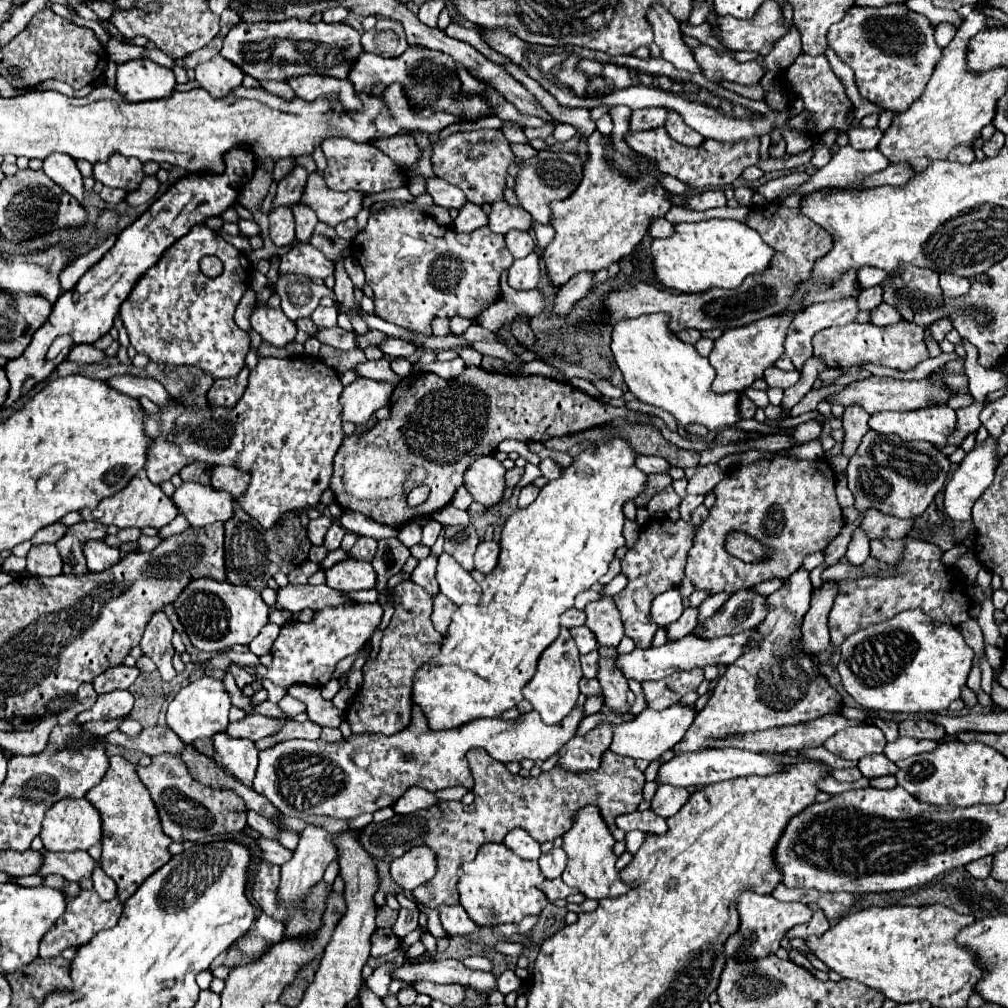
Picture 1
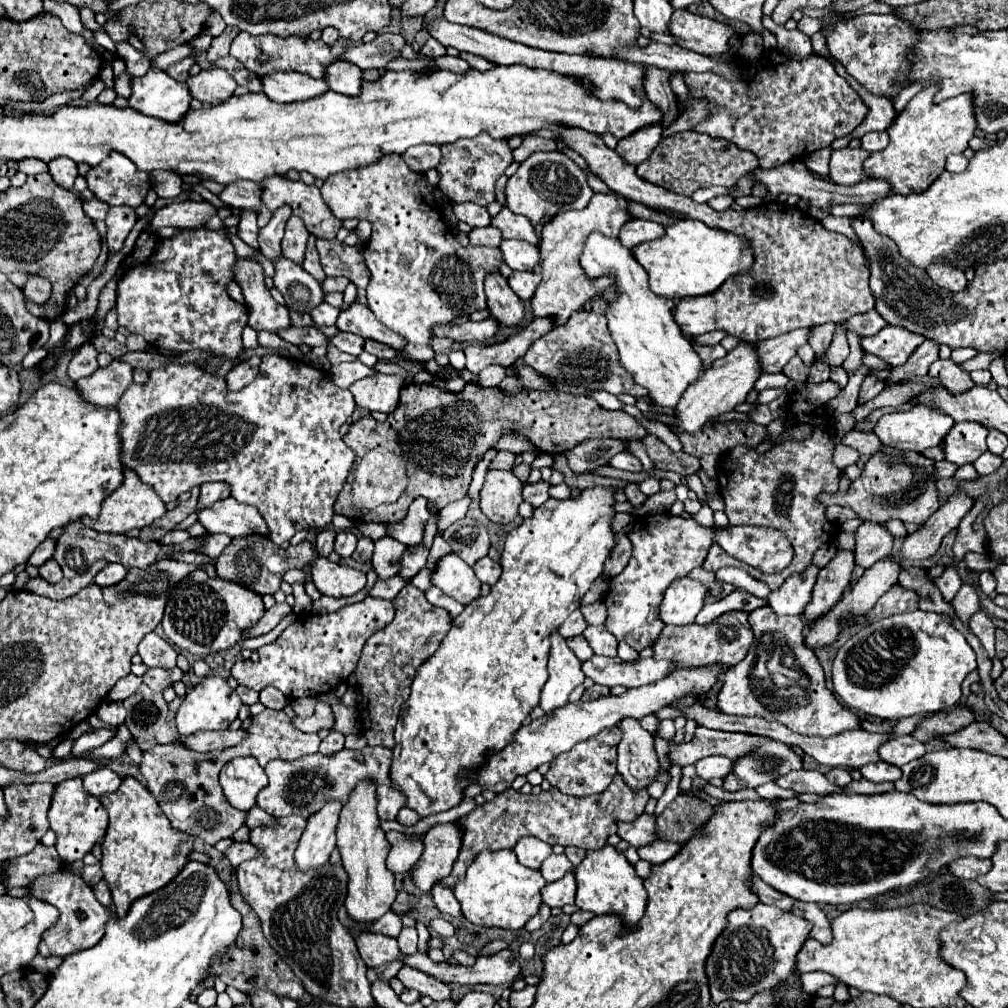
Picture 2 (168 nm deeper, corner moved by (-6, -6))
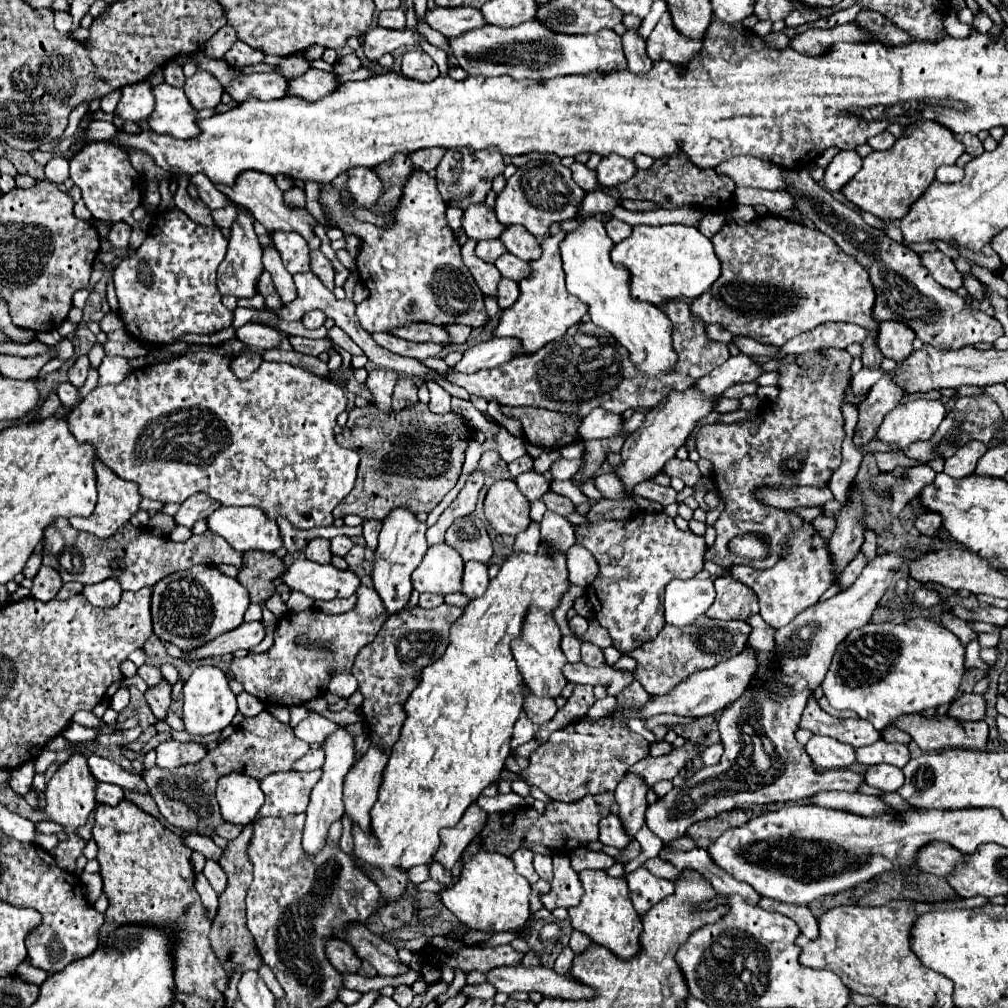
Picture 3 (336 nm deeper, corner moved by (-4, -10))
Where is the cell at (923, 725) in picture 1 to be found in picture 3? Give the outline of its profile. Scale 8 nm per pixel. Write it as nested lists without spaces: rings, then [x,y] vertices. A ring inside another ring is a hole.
[[[975,693],[961,695],[951,703],[947,715],[961,721],[981,721],[985,717],[985,699]]]

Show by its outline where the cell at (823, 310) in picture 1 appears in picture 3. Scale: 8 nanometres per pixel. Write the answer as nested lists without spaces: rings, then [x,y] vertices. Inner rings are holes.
[[[739,353],[737,357],[729,357],[723,365],[701,377],[695,385],[707,395],[707,397],[717,397],[725,389],[737,385],[737,383],[747,383],[755,381],[763,373],[763,365],[755,361],[747,353]]]

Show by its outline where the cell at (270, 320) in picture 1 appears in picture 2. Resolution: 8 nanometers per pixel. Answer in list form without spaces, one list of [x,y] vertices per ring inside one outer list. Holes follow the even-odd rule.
[[[255,257],[237,259],[233,265],[233,281],[241,287],[249,307],[249,327],[255,331],[277,331],[289,327],[289,309],[275,303],[265,287],[265,271]]]

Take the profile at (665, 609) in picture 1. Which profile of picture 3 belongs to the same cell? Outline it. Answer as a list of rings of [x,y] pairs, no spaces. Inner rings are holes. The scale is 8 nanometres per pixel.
[[[673,579],[665,589],[665,621],[673,627],[691,625],[713,605],[715,587],[711,579]]]

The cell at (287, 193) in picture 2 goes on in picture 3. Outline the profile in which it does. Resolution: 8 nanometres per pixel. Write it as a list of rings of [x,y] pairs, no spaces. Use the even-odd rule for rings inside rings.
[[[245,171],[241,173],[241,177],[237,179],[237,183],[233,185],[217,185],[217,189],[221,193],[225,193],[231,201],[247,207],[253,211],[253,215],[257,217],[257,221],[267,229],[267,231],[299,231],[309,249],[319,249],[321,241],[319,237],[315,235],[315,225],[319,223],[305,207],[291,207],[283,201],[283,191],[277,187],[275,183],[275,177],[269,177],[267,173],[253,173],[253,171]]]

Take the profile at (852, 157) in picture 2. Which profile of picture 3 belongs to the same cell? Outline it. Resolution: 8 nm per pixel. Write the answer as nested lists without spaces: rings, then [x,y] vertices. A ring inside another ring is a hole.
[[[839,151],[825,169],[825,187],[829,191],[841,191],[853,175],[861,169],[863,159],[855,151]]]

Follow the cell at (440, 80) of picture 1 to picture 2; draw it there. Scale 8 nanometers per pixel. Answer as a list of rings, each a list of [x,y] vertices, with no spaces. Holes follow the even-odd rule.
[[[335,61],[335,63],[327,65],[323,81],[335,93],[341,93],[341,95],[359,95],[359,89],[361,89],[361,71],[359,71],[357,65]]]

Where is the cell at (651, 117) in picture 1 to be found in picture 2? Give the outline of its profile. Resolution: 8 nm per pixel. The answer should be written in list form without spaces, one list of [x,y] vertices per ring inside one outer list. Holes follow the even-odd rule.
[[[641,129],[639,133],[633,133],[631,137],[625,137],[623,141],[619,141],[615,151],[625,163],[637,167],[657,147],[657,143],[661,141],[661,133],[663,129]]]

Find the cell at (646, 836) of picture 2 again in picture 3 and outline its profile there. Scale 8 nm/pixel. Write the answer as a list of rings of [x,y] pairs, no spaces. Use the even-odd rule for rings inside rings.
[[[609,815],[599,821],[599,841],[617,849],[625,849],[633,841],[633,837],[625,833],[625,827],[621,825],[621,819],[617,815]]]

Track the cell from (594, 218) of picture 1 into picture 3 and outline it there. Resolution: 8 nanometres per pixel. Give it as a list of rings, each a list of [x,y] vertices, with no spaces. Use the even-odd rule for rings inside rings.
[[[567,231],[549,235],[541,243],[541,257],[531,261],[531,275],[519,283],[521,295],[517,303],[503,311],[501,321],[495,329],[495,337],[519,337],[523,341],[523,353],[533,353],[545,343],[559,339],[571,325],[581,323],[581,317],[587,313],[587,305],[573,297],[565,287],[565,271],[561,265],[559,245],[565,239]]]

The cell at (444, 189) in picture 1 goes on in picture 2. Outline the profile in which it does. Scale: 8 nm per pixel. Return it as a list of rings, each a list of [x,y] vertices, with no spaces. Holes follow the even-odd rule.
[[[475,203],[453,205],[453,211],[459,221],[465,221],[471,227],[487,227],[491,223],[491,215],[487,213],[487,207],[481,207]]]

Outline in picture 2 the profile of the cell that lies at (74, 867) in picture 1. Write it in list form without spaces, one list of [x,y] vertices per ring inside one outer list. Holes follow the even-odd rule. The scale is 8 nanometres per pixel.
[[[37,845],[31,853],[3,861],[3,885],[7,887],[27,887],[29,881],[39,877],[39,873],[53,873],[61,869],[61,861],[53,847]]]

